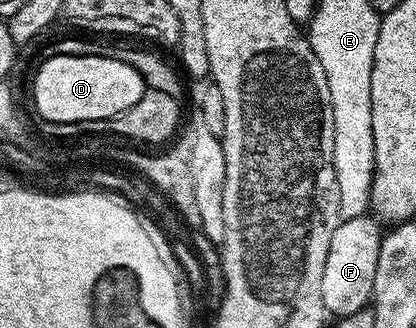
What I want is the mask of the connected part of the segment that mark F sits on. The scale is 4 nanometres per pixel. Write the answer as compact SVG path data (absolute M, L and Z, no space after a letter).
M372 215L349 217L341 220L340 226L334 231L334 239L330 239L330 251L326 255L326 271L322 271L322 299L325 306L337 305L340 311L355 311L365 308L372 301L374 287L374 267L378 267L378 251L382 228Z

